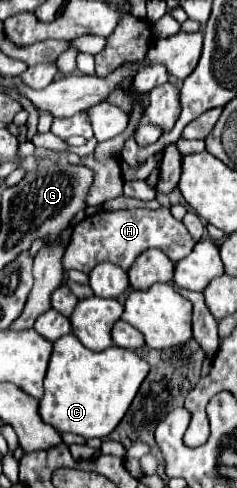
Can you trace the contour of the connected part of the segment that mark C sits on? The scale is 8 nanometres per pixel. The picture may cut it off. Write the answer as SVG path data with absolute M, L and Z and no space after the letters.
M67 333L53 343L45 377L45 395L39 399L39 415L59 433L105 439L123 419L147 373L149 363L133 351L115 345L103 351L91 351L83 347L73 333Z

